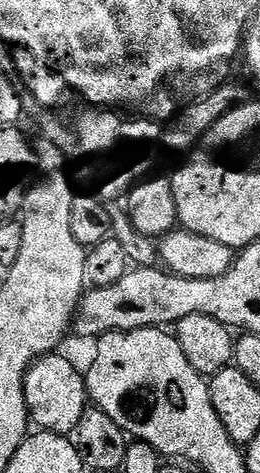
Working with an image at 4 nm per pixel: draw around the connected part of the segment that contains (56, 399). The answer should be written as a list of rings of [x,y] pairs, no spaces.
[[[51,354],[35,360],[34,365],[26,371],[26,408],[30,412],[30,419],[41,431],[55,432],[58,436],[70,436],[77,433],[80,418],[84,418],[88,407],[88,393],[85,375],[63,354]]]

